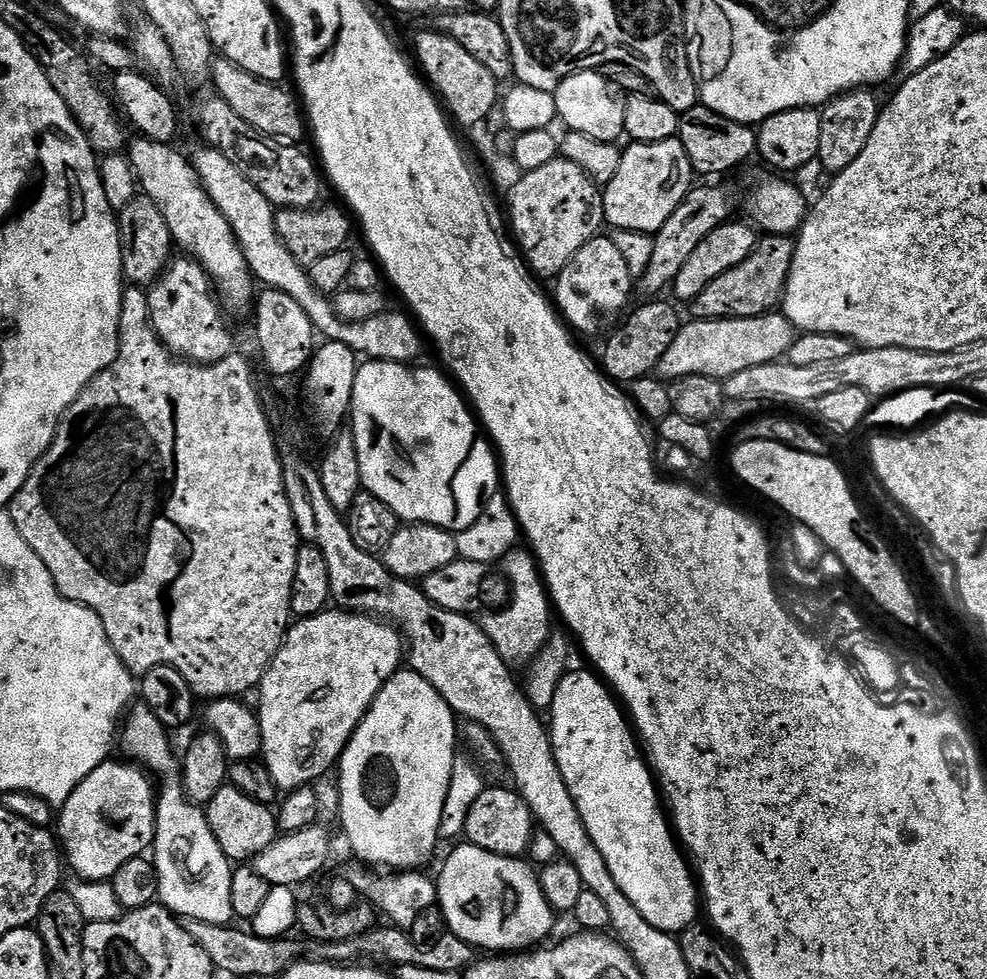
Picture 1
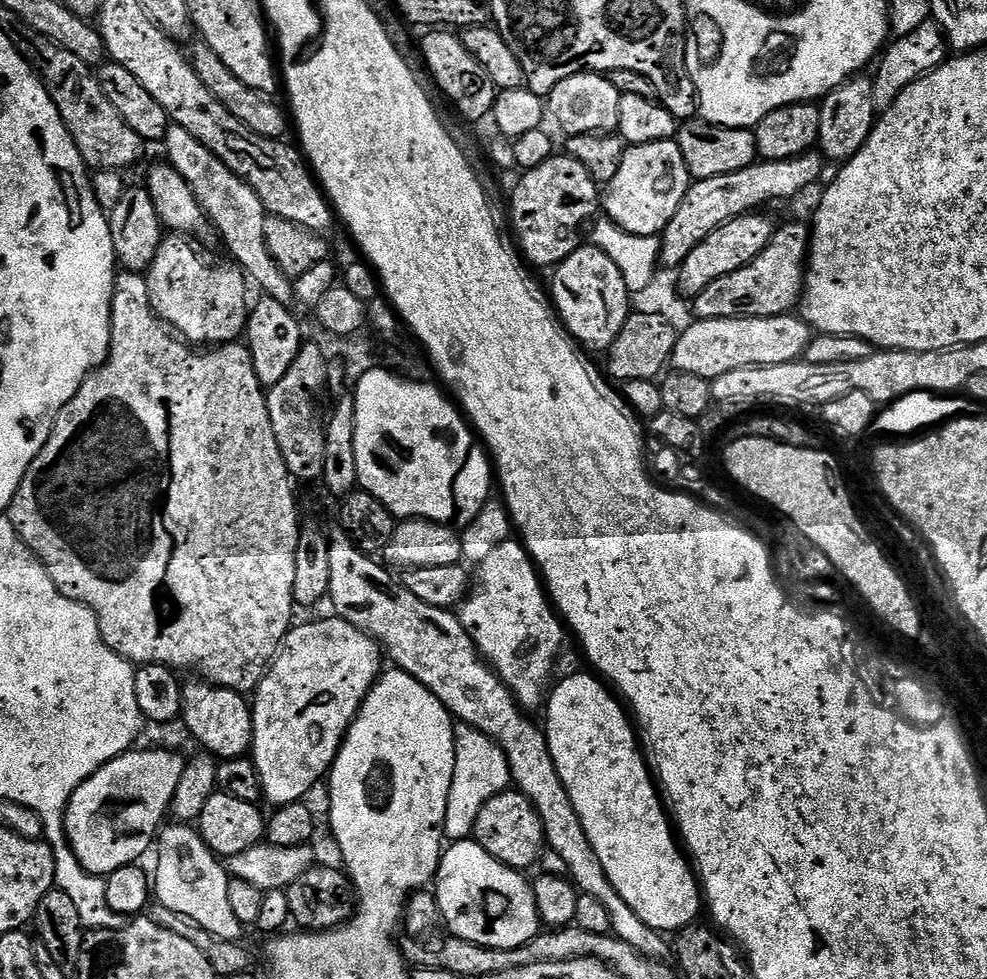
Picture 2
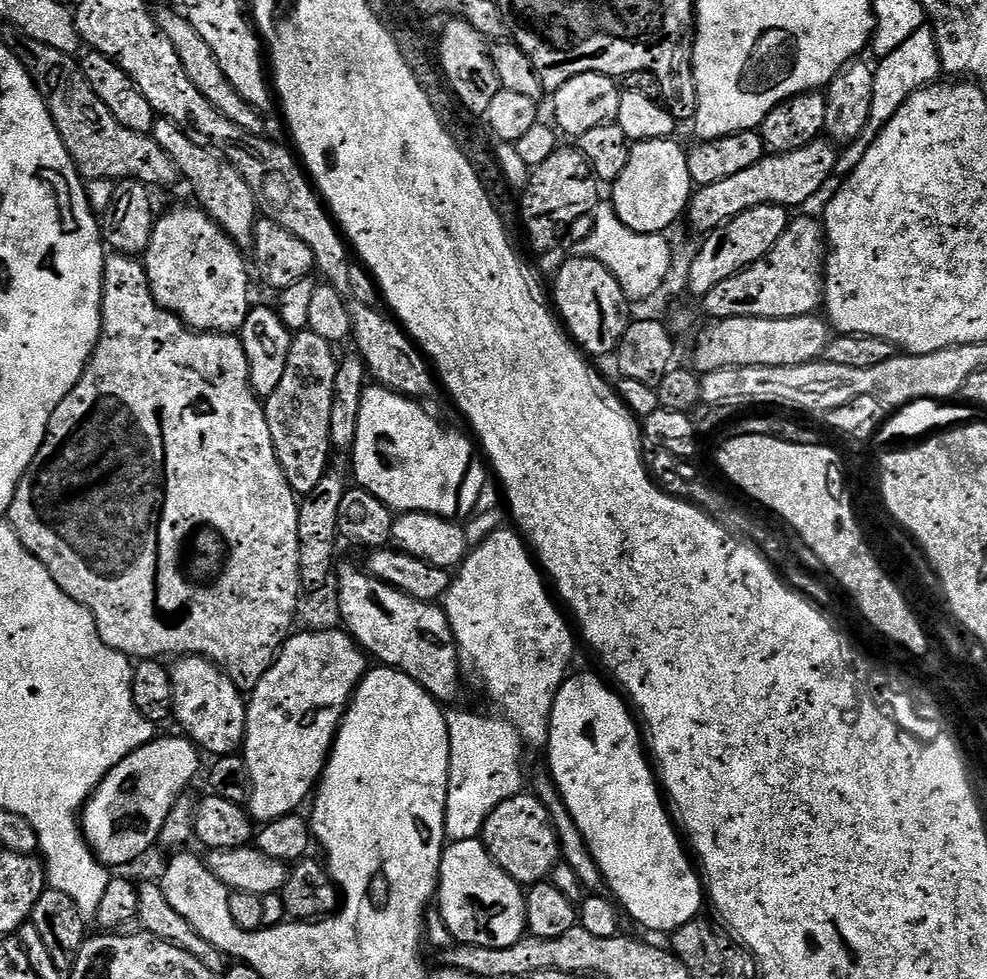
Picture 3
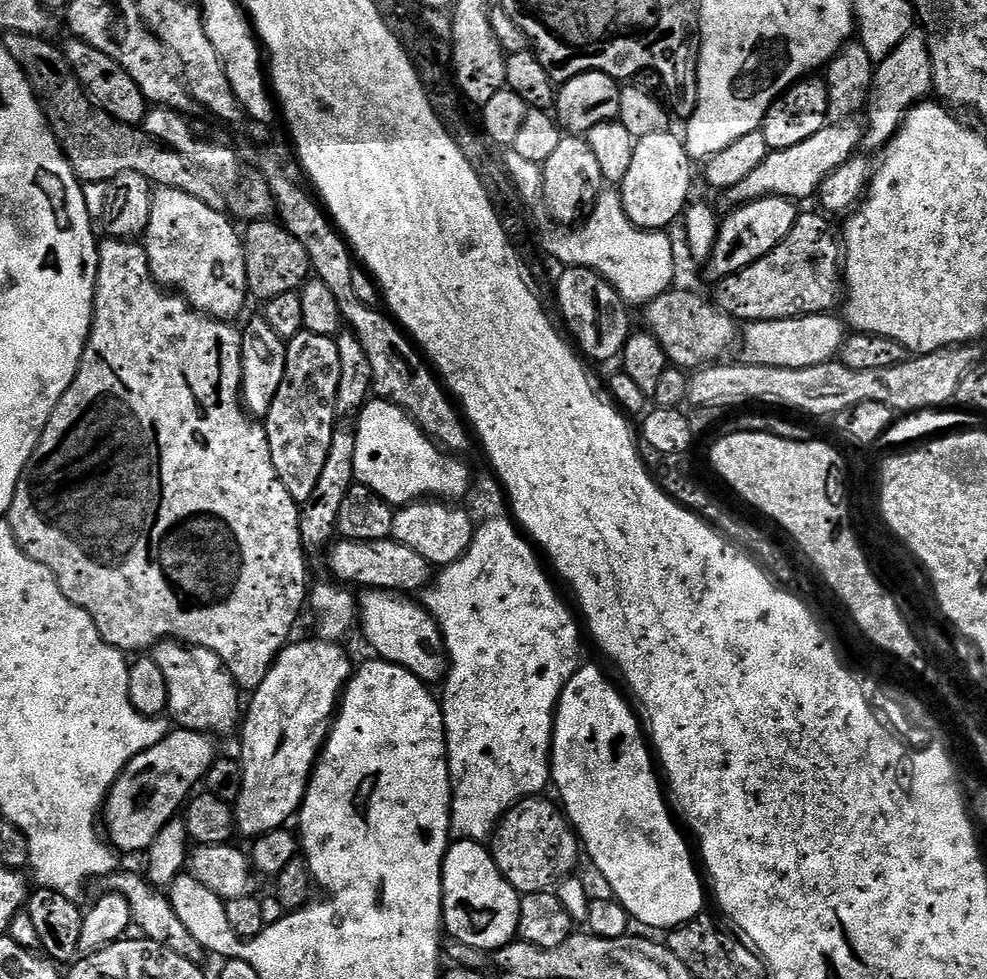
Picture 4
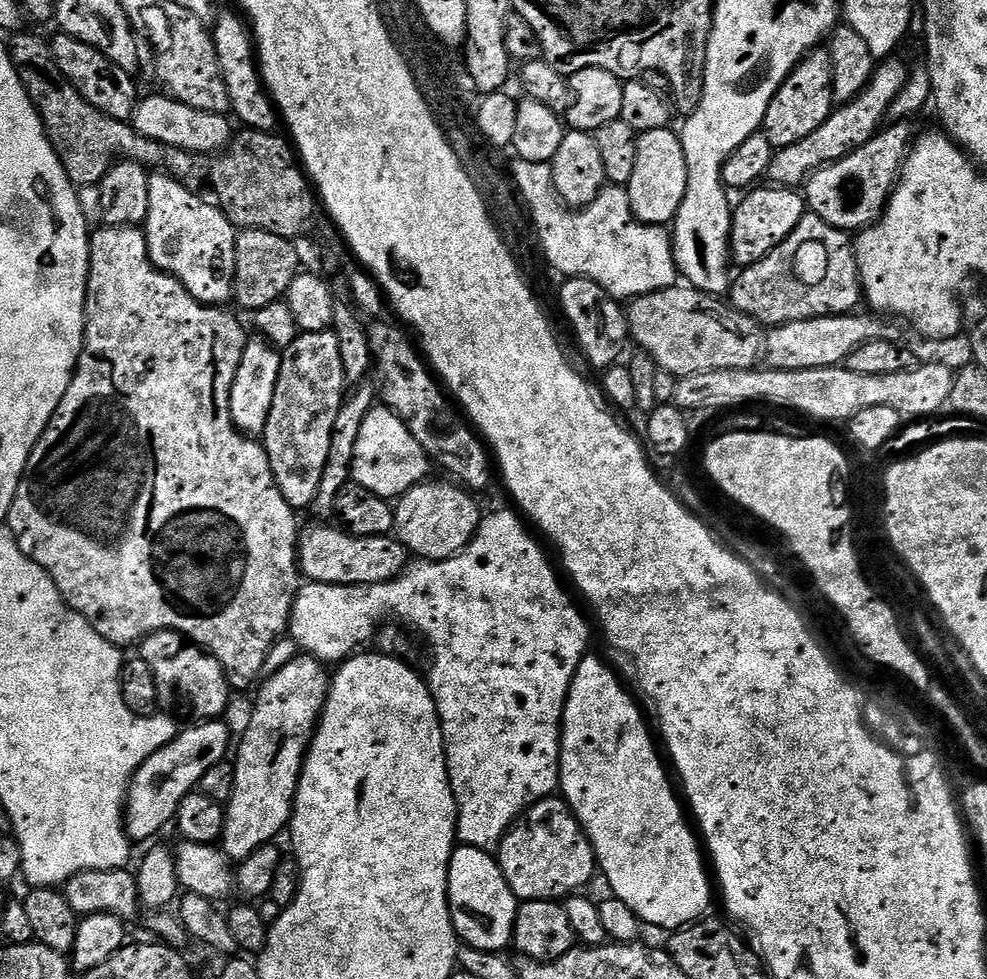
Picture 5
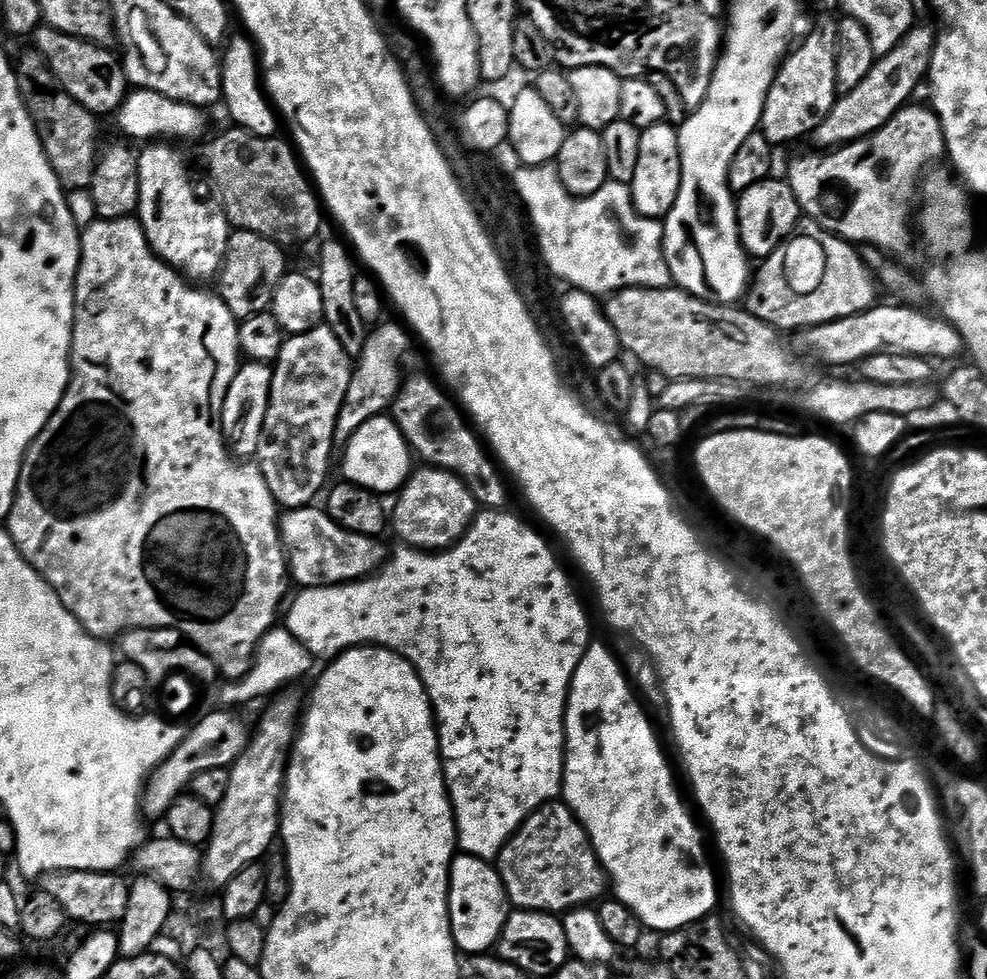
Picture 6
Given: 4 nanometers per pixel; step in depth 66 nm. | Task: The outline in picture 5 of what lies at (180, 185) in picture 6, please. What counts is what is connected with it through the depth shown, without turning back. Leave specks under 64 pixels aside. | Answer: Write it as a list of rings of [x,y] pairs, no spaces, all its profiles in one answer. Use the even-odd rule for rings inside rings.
[[[152,174],[148,177],[149,186],[149,200],[150,210],[146,214],[144,223],[142,225],[142,231],[146,242],[148,243],[148,256],[152,259],[152,264],[159,272],[164,272],[168,276],[173,276],[178,283],[196,299],[199,304],[210,304],[213,306],[224,306],[227,305],[227,300],[233,299],[234,293],[232,291],[232,283],[236,277],[236,237],[238,235],[237,229],[233,228],[230,221],[226,219],[223,214],[223,210],[219,208],[215,203],[207,204],[206,201],[201,197],[202,195],[195,192],[191,192],[186,186],[182,186],[174,177],[167,174]]]

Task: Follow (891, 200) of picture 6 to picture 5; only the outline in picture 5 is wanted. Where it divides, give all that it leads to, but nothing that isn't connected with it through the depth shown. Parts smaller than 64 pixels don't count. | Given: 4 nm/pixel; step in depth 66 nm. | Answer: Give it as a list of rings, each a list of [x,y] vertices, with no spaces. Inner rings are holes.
[[[889,123],[870,142],[866,142],[846,158],[827,164],[825,168],[812,173],[802,188],[802,195],[811,215],[822,218],[822,222],[849,234],[859,233],[876,223],[888,204],[900,168],[904,165],[904,158],[913,143],[914,131],[912,132],[910,124]]]

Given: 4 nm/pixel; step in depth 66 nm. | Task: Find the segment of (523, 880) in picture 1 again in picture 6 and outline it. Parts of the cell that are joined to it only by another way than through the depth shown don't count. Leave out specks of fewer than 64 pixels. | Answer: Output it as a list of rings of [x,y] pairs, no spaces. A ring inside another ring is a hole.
[[[457,855],[452,862],[448,879],[448,913],[452,919],[452,933],[461,953],[484,954],[495,949],[510,905],[499,872],[489,861],[473,856]]]

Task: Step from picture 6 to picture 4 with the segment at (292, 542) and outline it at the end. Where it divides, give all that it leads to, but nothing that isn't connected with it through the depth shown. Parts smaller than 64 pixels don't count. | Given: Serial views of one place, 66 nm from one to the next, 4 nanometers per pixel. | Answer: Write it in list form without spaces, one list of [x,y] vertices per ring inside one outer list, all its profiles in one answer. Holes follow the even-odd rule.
[[[391,538],[378,542],[358,542],[357,540],[337,539],[327,549],[328,568],[332,571],[331,579],[344,586],[357,584],[357,589],[381,588],[384,592],[397,594],[423,593],[434,579],[434,568],[422,558],[422,554],[414,554],[410,546],[402,546]]]

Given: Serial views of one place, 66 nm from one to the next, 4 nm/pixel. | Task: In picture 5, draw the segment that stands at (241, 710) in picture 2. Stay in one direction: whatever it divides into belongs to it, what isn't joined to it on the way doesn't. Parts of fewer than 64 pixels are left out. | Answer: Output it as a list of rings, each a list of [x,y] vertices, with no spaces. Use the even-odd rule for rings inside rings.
[[[151,632],[138,645],[138,656],[150,666],[154,682],[158,686],[160,704],[166,706],[171,700],[181,696],[201,721],[220,720],[228,708],[228,699],[234,695],[234,689],[228,682],[228,675],[220,665],[220,659],[199,646],[187,646],[185,641],[174,632]]]

